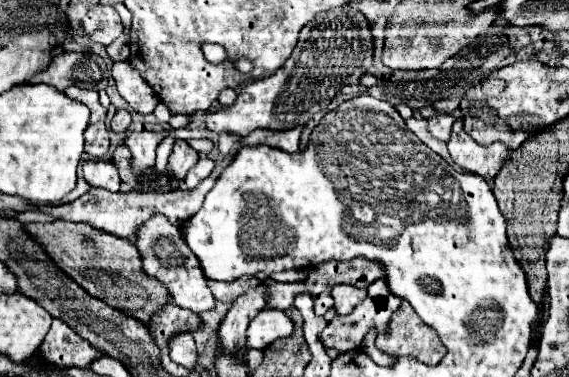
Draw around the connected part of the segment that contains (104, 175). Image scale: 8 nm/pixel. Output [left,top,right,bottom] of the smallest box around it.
[83,159,121,191]

